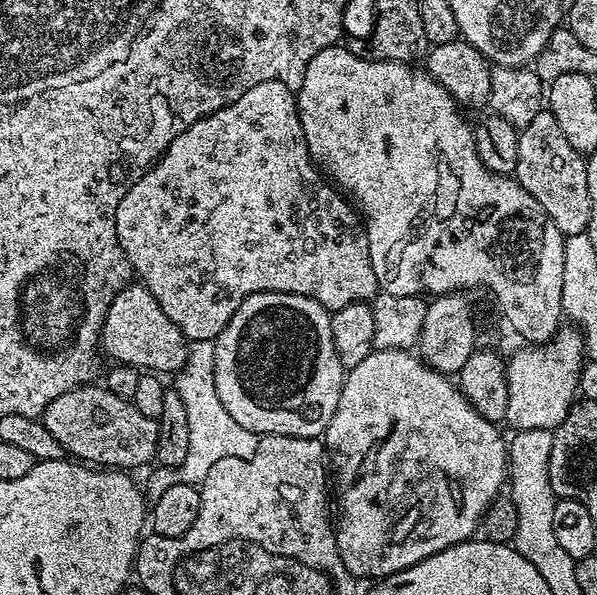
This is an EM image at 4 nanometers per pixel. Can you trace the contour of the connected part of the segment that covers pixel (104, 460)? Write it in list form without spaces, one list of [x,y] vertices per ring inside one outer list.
[[[103,385],[75,387],[70,393],[62,393],[62,397],[54,397],[46,405],[42,421],[65,453],[88,465],[133,469],[143,463],[151,464],[156,458],[159,422],[138,413],[131,399],[114,397]]]

